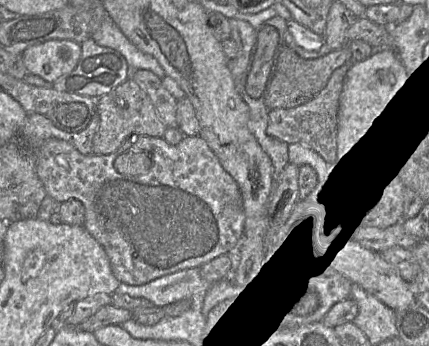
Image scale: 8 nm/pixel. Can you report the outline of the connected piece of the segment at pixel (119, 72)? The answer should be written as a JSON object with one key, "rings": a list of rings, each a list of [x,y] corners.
{"rings":[[[92,37],[80,45],[81,56],[77,66],[72,72],[52,83],[55,89],[98,99],[130,78],[131,69],[124,56],[118,51],[98,45]]]}

